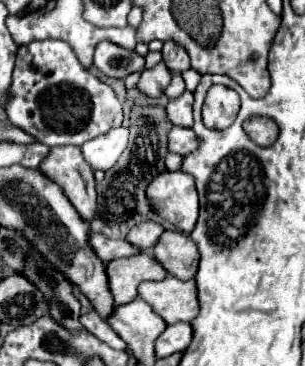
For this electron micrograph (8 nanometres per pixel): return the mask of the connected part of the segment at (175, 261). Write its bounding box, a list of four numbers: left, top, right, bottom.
[153,230,199,280]

